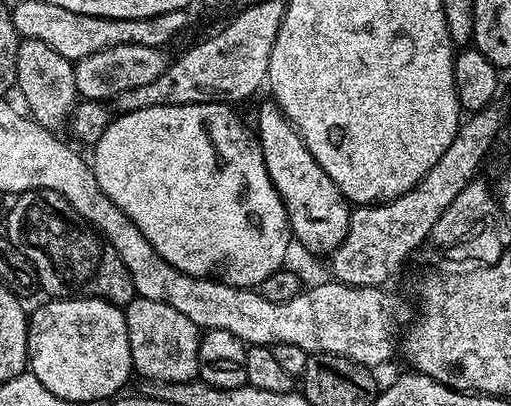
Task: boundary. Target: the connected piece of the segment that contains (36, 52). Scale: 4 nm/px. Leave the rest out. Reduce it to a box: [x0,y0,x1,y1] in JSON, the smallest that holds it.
[16,37,78,130]

